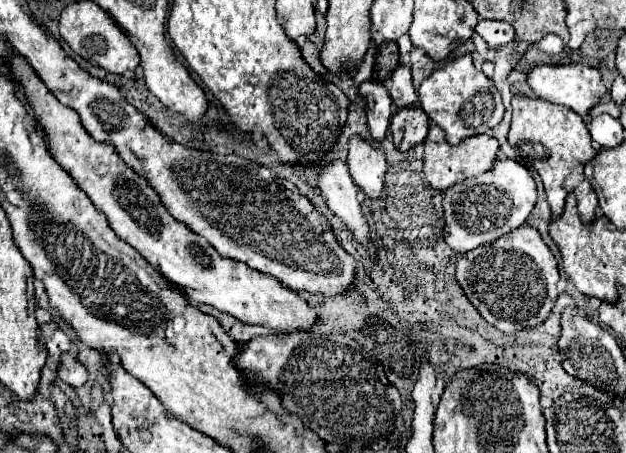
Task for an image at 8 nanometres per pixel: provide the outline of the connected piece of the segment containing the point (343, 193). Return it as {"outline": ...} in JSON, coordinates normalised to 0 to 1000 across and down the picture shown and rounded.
{"outline":[[[535,351],[529,355],[506,391],[506,413],[513,422],[513,430],[522,444],[522,457],[542,479],[548,483],[548,492],[564,510],[567,528],[573,536],[580,536],[593,558],[596,558],[596,541],[586,523],[586,488],[577,470],[577,444],[573,444],[573,417],[564,404],[554,360]]]}

